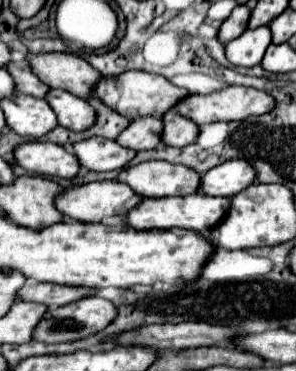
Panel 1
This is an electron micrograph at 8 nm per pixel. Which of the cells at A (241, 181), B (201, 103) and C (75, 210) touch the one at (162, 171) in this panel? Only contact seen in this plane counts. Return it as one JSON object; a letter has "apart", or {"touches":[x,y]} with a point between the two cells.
{"A":{"touches":[200,183]},"B":"apart","C":{"touches":[131,188]}}

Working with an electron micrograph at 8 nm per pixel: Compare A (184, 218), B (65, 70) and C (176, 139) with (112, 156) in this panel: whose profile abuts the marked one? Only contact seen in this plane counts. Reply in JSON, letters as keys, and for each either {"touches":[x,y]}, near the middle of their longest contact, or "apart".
{"A":"apart","B":"apart","C":"apart"}

